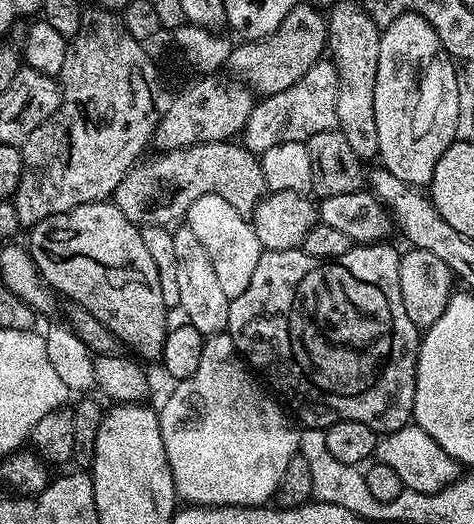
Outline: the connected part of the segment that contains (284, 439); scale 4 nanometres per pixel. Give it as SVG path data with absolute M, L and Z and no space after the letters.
M222 332L206 339L198 370L192 377L179 380L166 404L160 407L158 420L164 453L172 469L177 498L183 504L196 507L261 507L273 500L280 485L280 473L284 473L288 461L298 454L300 431L291 416L264 389L262 392L257 382L259 380L238 354L230 335Z

